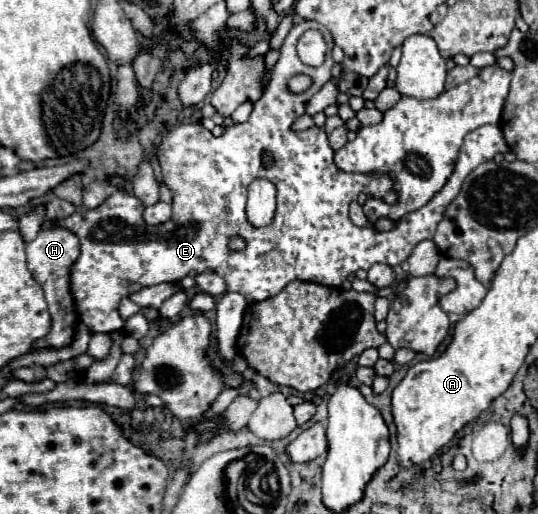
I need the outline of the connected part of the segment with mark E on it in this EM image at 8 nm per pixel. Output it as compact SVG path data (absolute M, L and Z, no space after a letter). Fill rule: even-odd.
M305 20L301 24L295 24L283 46L281 46L281 56L277 60L277 64L271 70L269 82L265 86L263 96L253 104L253 110L249 120L231 128L225 128L223 136L215 138L206 128L203 128L200 123L185 123L175 126L173 130L167 132L167 136L161 140L159 144L159 163L163 174L163 182L172 192L172 216L165 224L161 226L147 226L143 222L143 204L139 202L139 198L135 198L131 192L127 190L117 190L117 194L111 194L101 206L97 206L95 210L77 210L73 216L59 220L59 224L63 224L65 228L69 228L71 232L75 232L79 236L81 242L81 254L71 270L71 292L75 298L75 306L77 312L81 316L81 320L89 326L91 332L115 332L123 328L123 318L119 316L119 302L121 298L125 298L127 292L127 284L137 282L141 286L155 286L155 284L163 284L163 282L171 282L171 284L179 284L185 276L197 276L201 272L215 272L219 274L229 292L239 292L247 298L247 302L263 302L275 294L279 294L291 280L309 280L309 282L317 282L323 286L331 286L331 288L341 288L343 282L349 278L349 274L355 274L359 268L369 270L373 264L387 264L387 266L397 266L401 262L405 262L411 254L411 250L427 238L433 238L437 224L443 218L443 210L447 208L447 204L459 194L463 180L467 178L467 174L471 174L471 170L475 170L479 164L493 160L495 154L499 152L507 152L509 148L505 146L505 138L499 126L485 126L479 130L473 130L471 134L467 134L455 170L451 174L451 178L447 180L447 184L443 186L443 190L439 194L435 194L435 198L431 198L431 202L427 202L427 206L407 214L405 218L395 223L395 227L389 232L381 232L375 226L363 226L357 228L347 212L349 212L349 204L353 200L357 200L359 192L367 192L367 196L375 196L375 198L383 198L385 202L395 202L395 192L391 188L391 178L387 174L383 176L371 176L371 174L353 174L353 172L343 172L335 166L334 151L329 145L328 135L322 128L313 126L304 131L289 130L293 120L301 114L305 114L305 104L307 100L331 78L331 68L333 68L333 60L331 60L331 50L333 50L333 38L329 34L329 30L313 20ZM309 28L317 28L325 42L327 42L327 60L323 62L323 68L313 68L318 66L305 66L299 60L299 52L297 52L297 40L299 36L309 30ZM295 74L307 74L311 76L313 84L309 90L301 92L301 94L293 94L287 86L289 78L293 78ZM261 150L269 150L273 152L273 168L263 168L261 164ZM255 178L267 178L271 180L277 188L279 188L279 204L277 204L277 212L271 224L255 228L247 216L245 216L245 202L247 202L247 186L255 180ZM233 236L241 236L245 240L245 248L243 250L231 250L229 248L229 238Z

